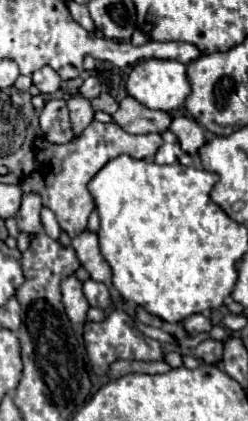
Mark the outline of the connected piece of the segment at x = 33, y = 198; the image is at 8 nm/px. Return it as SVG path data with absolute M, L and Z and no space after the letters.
M24 193L22 197L22 207L16 213L16 223L18 229L30 235L36 235L42 231L40 225L40 209L42 209L42 199L38 193Z

